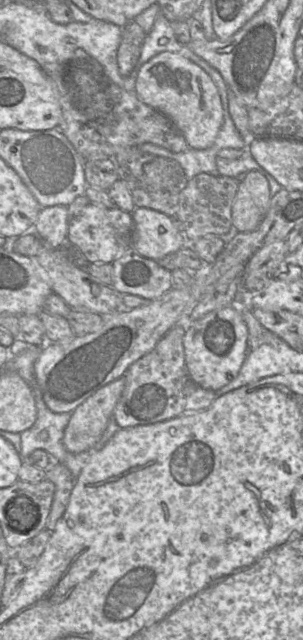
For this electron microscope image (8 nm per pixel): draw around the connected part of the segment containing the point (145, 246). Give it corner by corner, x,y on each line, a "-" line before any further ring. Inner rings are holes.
136,207
131,214
132,247
142,257
157,260
188,243
166,214
145,207

